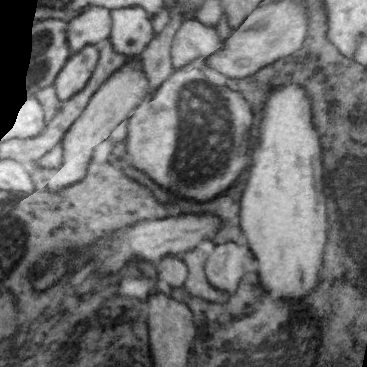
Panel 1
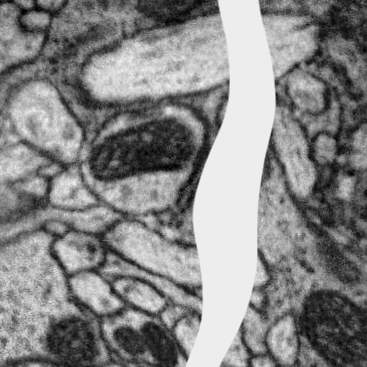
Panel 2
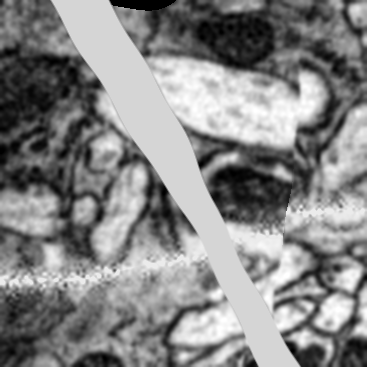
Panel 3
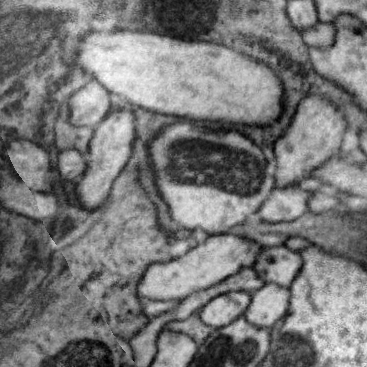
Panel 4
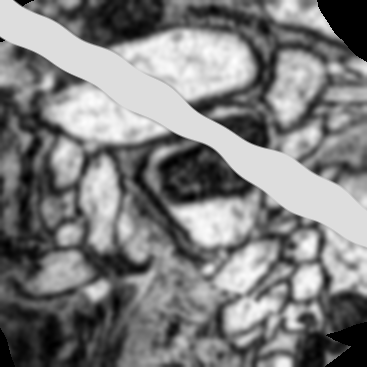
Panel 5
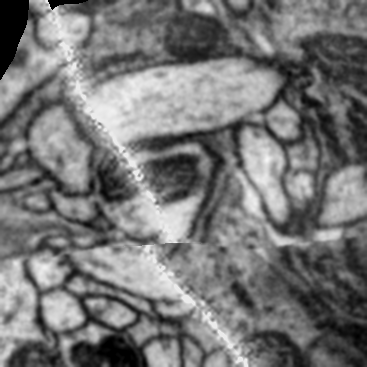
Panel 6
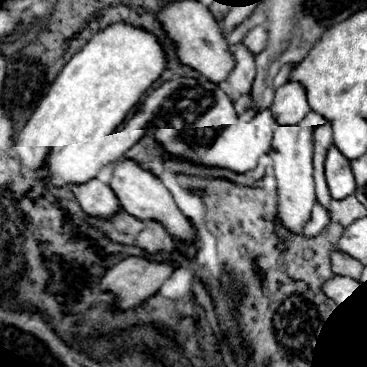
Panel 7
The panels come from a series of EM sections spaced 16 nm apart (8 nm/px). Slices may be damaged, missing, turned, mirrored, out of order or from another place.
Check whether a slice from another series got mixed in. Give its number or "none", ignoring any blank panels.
none

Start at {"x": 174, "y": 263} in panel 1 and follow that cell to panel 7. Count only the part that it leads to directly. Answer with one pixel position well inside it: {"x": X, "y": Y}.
{"x": 151, "y": 239}

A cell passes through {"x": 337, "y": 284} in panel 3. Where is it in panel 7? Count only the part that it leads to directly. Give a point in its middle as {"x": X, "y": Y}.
{"x": 289, "y": 104}

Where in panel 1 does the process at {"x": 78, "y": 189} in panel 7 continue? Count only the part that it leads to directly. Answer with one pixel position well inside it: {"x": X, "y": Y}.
{"x": 225, "y": 264}

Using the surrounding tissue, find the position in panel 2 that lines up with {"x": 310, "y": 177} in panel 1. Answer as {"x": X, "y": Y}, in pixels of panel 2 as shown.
{"x": 171, "y": 37}

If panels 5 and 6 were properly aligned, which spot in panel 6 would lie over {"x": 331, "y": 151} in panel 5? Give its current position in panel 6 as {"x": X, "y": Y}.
{"x": 53, "y": 225}

